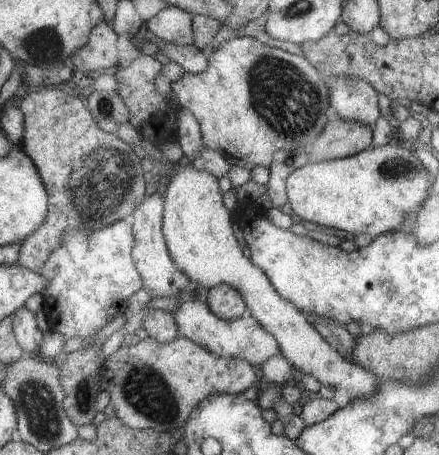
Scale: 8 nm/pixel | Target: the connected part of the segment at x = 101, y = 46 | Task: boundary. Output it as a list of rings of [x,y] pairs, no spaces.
[[[104,21],[97,22],[89,34],[86,46],[71,55],[70,60],[74,68],[80,72],[90,72],[114,66],[118,60],[116,40],[116,33],[110,30],[108,24],[104,24]]]

